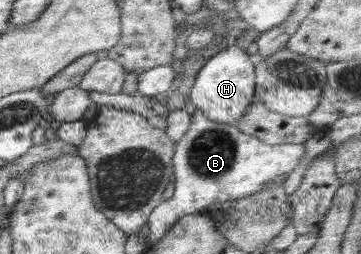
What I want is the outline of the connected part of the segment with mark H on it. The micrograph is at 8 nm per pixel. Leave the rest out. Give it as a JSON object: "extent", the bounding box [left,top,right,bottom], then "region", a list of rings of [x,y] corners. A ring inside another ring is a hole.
{"extent":[190,45,256,124],"region":[[[236,45],[219,51],[197,73],[195,83],[190,89],[190,101],[207,119],[228,124],[239,120],[247,113],[250,105],[256,102],[254,64],[255,60]]]}

